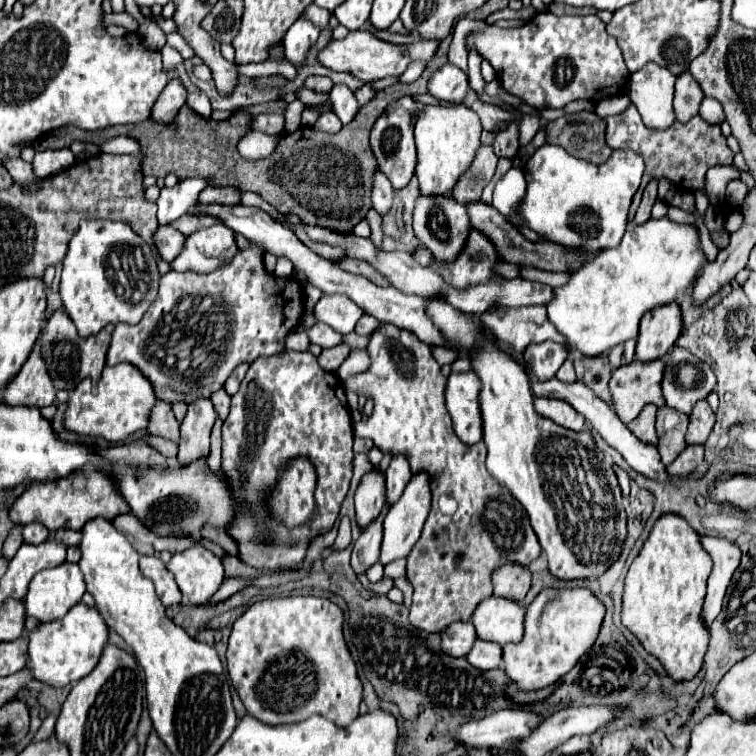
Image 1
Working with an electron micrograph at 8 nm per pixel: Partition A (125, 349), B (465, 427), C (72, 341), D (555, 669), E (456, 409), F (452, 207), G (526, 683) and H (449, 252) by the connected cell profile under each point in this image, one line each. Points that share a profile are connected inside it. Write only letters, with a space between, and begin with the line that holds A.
A
B E
C
D G
F H

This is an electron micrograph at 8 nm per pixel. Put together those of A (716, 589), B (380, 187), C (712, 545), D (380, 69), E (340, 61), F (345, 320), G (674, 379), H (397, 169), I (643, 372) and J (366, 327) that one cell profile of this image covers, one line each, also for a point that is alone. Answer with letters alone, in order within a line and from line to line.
A C
B
D E
F
G
H
I
J

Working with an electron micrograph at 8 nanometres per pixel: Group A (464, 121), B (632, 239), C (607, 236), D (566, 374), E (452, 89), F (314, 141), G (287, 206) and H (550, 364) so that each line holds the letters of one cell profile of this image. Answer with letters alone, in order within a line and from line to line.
A
B
C
D
E
F G
H

